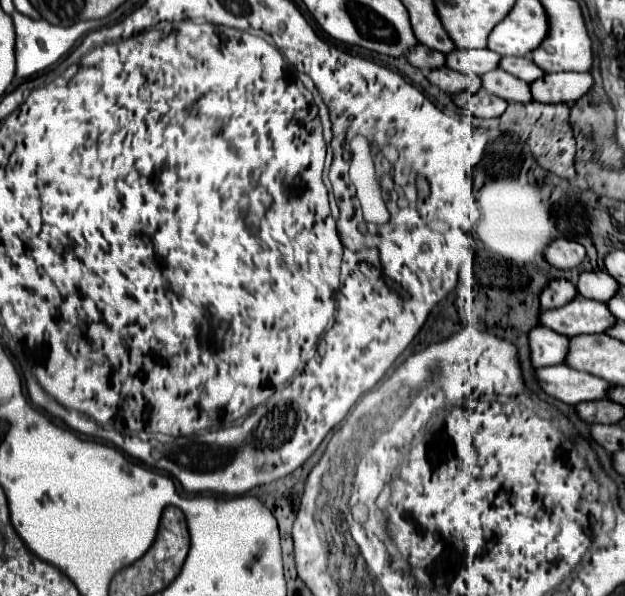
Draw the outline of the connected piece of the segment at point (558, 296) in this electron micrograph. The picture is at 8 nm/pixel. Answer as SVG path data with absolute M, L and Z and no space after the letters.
M555 279L555 281L551 281L543 289L543 293L541 293L541 307L545 311L557 309L557 307L567 305L575 297L577 297L577 287L571 281L567 281L567 279Z

